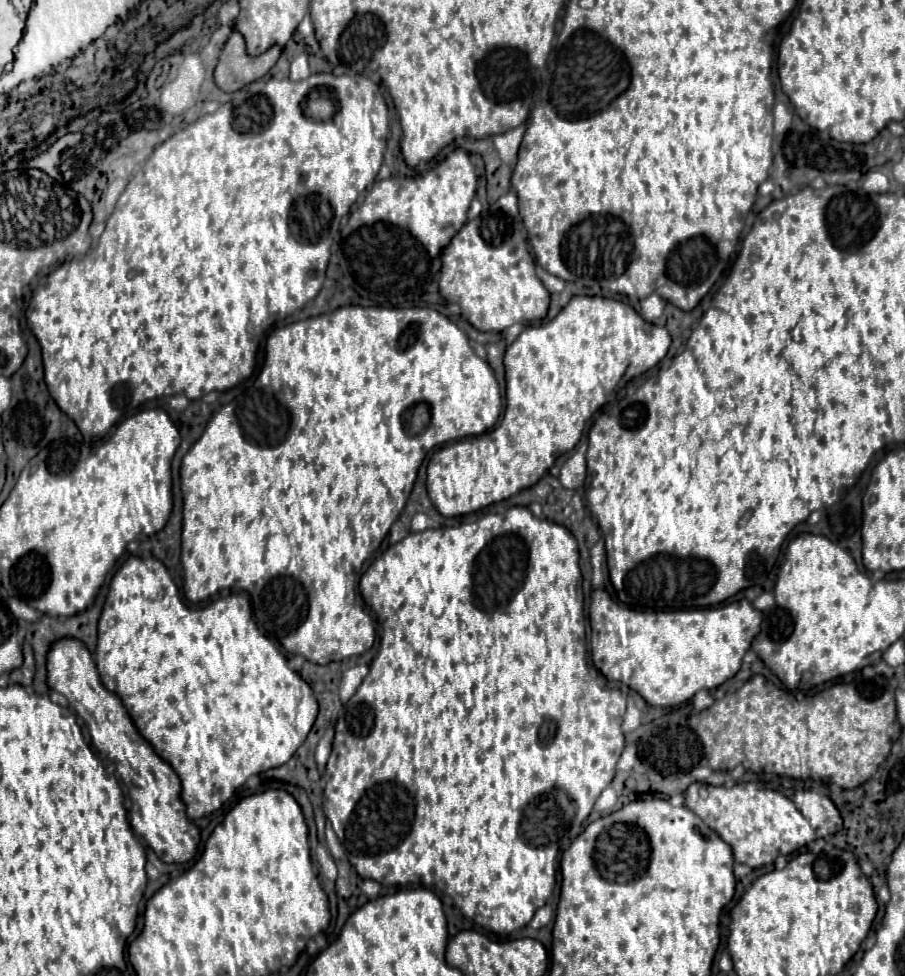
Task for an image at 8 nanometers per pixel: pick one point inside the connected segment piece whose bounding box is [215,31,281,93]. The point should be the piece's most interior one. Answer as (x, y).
(235, 69)

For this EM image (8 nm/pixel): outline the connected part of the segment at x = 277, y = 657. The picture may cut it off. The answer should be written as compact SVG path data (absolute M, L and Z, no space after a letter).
M129 557L123 563L123 567L115 573L115 577L111 579L107 601L105 601L101 619L99 619L99 641L97 641L97 651L95 651L95 663L97 663L103 685L109 691L119 695L121 703L125 705L127 713L131 715L131 719L133 719L135 727L139 729L139 733L153 745L155 753L177 771L177 775L181 779L181 785L183 785L181 797L183 797L183 801L187 805L189 819L199 819L199 817L211 815L213 811L221 809L223 803L227 803L233 797L233 793L247 783L249 777L259 775L259 773L263 773L267 769L285 765L293 757L293 753L301 747L301 743L307 739L307 735L309 735L309 731L311 731L311 727L315 723L315 717L319 713L319 705L317 705L317 699L313 697L311 687L301 679L299 673L289 669L287 659L281 655L275 641L269 638L254 621L251 604L247 597L229 595L227 599L209 603L209 605L205 605L201 609L189 609L179 599L177 587L173 583L173 579L169 577L165 565L161 561L157 561L157 559L153 559L153 557L151 559Z

